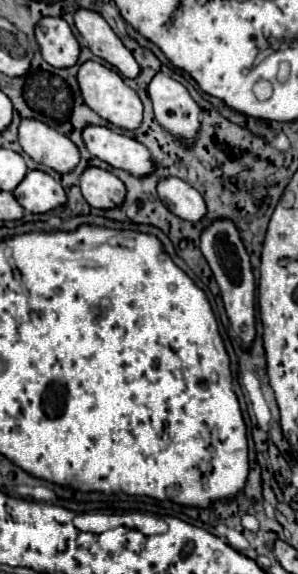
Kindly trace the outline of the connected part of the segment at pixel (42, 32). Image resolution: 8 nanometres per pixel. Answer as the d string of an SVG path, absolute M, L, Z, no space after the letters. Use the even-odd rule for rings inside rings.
M43 17L35 27L35 39L41 47L43 59L49 65L67 69L77 63L81 49L71 27L63 19Z

